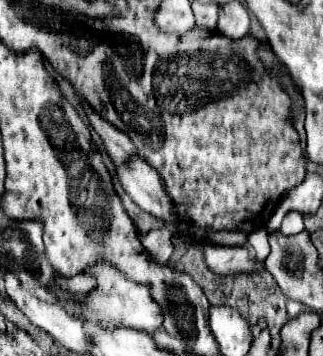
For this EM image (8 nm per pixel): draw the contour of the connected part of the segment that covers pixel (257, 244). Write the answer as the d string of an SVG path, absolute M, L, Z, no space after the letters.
M257 230L257 232L249 234L249 246L253 248L255 258L257 258L259 262L263 262L263 260L269 256L269 252L271 252L267 236L269 236L269 234L267 234L267 230Z

